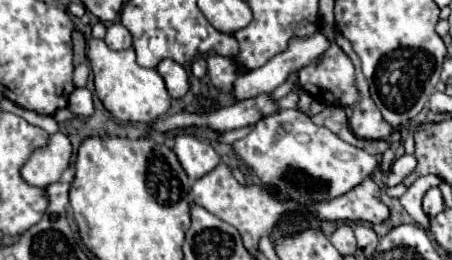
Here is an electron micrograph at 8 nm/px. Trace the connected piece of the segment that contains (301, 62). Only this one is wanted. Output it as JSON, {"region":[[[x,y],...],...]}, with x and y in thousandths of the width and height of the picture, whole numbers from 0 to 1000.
{"region":[[[712,127],[686,135],[681,150],[646,150],[646,165],[637,165],[637,181],[624,204],[606,212],[588,250],[531,288],[513,327],[509,365],[522,388],[535,388],[575,358],[602,358],[615,327],[624,327],[637,304],[646,273],[686,250],[726,181],[730,165]]]}

